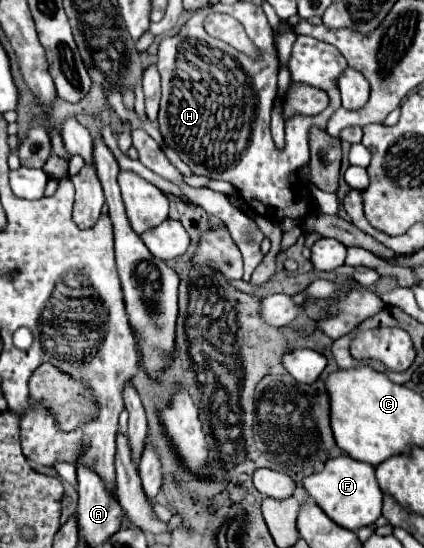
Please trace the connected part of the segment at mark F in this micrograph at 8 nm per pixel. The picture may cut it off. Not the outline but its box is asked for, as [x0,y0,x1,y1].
[304,456,382,530]

